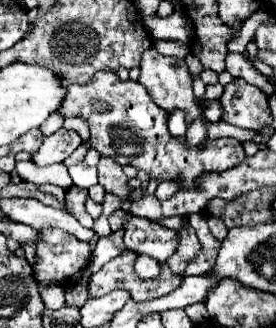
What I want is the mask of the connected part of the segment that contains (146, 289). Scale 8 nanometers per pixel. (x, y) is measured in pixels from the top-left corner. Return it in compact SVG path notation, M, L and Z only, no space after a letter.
M126 250L120 256L106 262L96 274L90 276L88 294L92 298L100 298L112 290L124 288L138 302L164 296L166 292L172 292L174 288L178 288L182 276L174 276L166 262L162 264L162 268L166 268L166 272L162 272L162 280L154 280L150 284L146 284L144 280L138 280L138 276L134 276L134 252Z

